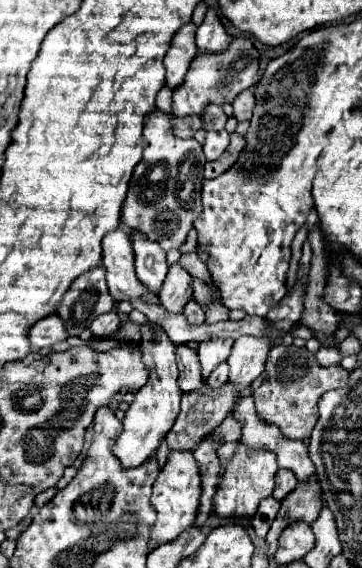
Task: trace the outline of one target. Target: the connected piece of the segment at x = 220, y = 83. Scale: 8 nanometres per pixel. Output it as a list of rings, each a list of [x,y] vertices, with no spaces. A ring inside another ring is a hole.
[[[237,37],[231,41],[229,49],[223,51],[223,55],[203,55],[199,53],[197,59],[193,59],[185,81],[181,87],[173,91],[173,115],[175,117],[187,117],[187,115],[201,115],[207,105],[225,105],[233,103],[233,99],[245,91],[247,87],[255,85],[259,81],[259,53],[253,47],[253,43],[245,37]],[[235,61],[243,61],[245,67],[241,71],[233,71]]]

